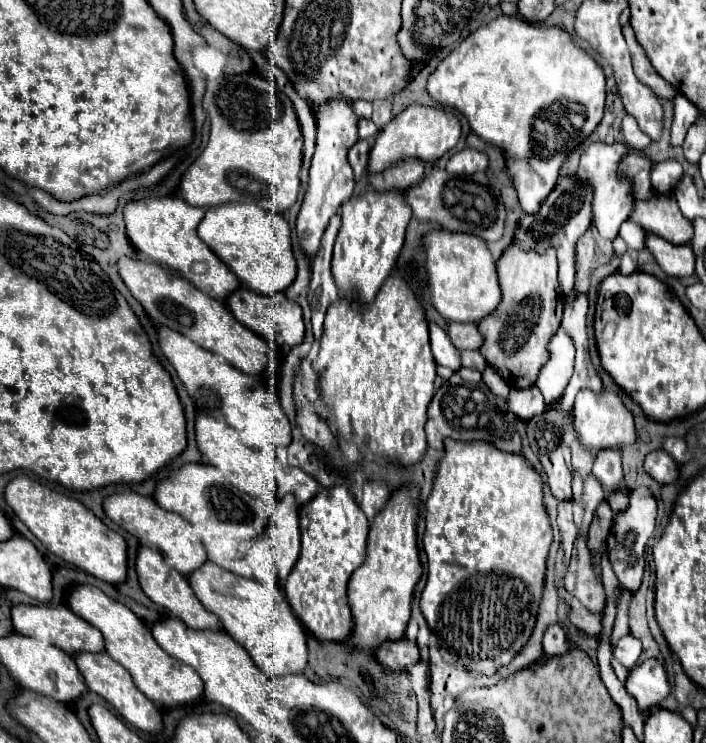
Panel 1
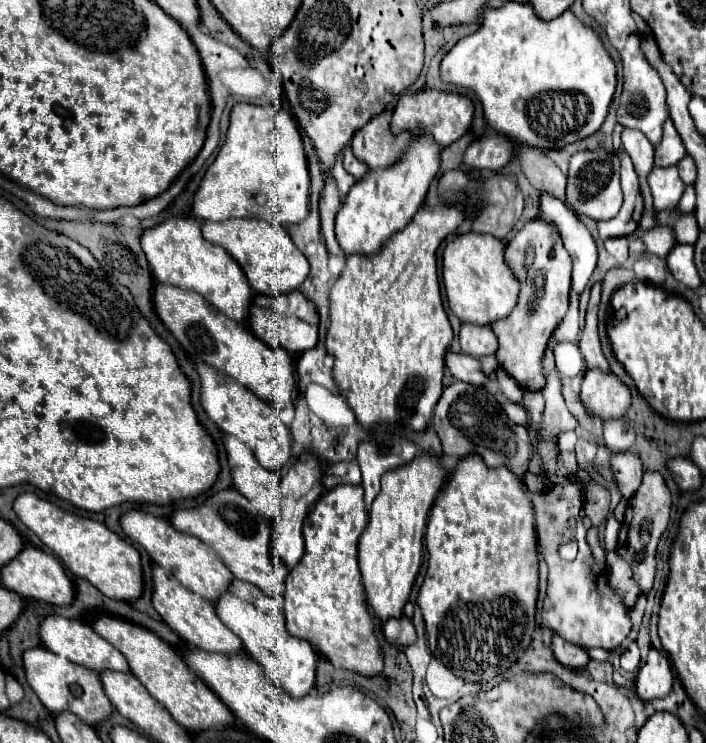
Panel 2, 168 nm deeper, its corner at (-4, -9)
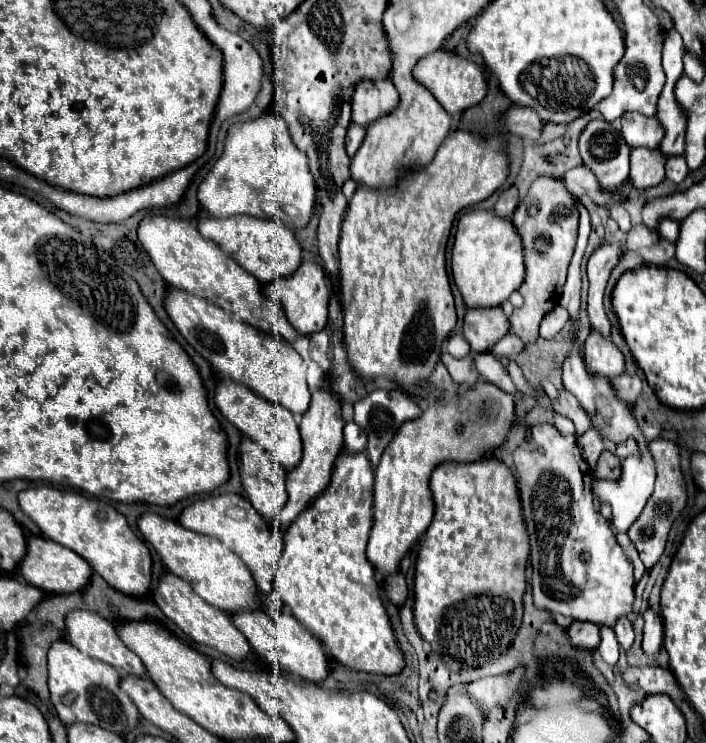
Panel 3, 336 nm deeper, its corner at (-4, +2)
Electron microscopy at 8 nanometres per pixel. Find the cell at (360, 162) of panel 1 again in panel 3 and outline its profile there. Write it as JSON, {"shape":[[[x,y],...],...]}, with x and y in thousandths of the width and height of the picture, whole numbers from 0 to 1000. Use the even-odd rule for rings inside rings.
{"shape":[[[496,167],[493,172],[493,180],[490,180],[490,205],[493,210],[499,213],[504,207],[504,202],[510,199],[510,191],[516,188],[516,180],[518,180],[518,172],[516,170],[507,170],[507,167]]]}

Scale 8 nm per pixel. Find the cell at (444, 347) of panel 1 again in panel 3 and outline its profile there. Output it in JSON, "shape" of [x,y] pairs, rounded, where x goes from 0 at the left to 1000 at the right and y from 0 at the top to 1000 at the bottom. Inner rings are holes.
{"shape":[[[691,474],[671,476],[671,490],[674,490],[677,501],[683,503],[683,509],[686,509],[688,514],[703,517],[708,525],[714,525],[714,528],[725,530],[731,538],[737,538],[737,528],[734,528],[734,522],[728,520],[725,509],[722,509],[722,503],[720,503],[720,498],[717,498],[717,493],[714,493],[703,479],[697,479],[697,476],[691,476]]]}

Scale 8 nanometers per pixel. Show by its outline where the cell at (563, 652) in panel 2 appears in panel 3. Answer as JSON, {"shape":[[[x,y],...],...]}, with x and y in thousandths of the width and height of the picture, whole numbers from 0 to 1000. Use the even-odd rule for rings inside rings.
{"shape":[[[810,837],[810,843],[805,845],[805,856],[813,869],[841,875],[850,867],[850,843],[833,837]]]}

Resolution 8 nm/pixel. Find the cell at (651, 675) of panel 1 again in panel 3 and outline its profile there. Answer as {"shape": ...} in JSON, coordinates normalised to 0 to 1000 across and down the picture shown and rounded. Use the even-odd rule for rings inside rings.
{"shape":[[[918,818],[912,824],[912,864],[909,864],[909,872],[918,880],[932,880],[935,869],[938,869],[938,834],[924,818]]]}

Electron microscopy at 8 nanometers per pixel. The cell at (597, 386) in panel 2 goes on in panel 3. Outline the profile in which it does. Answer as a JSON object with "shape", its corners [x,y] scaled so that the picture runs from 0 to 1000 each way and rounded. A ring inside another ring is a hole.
{"shape":[[[836,444],[830,463],[827,463],[827,485],[836,501],[847,501],[856,503],[861,509],[878,506],[887,495],[884,495],[884,479],[875,471],[875,466],[850,452],[850,447]]]}

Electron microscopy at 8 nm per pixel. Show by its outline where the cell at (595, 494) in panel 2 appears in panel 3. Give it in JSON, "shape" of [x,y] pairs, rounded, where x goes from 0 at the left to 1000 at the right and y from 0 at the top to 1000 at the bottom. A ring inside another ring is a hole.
{"shape":[[[856,606],[847,616],[844,638],[850,646],[877,646],[881,638],[881,622],[861,606]]]}

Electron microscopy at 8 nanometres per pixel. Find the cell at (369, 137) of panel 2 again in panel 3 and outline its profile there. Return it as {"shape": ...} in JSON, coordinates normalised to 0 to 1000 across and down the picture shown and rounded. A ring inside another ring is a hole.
{"shape":[[[552,105],[510,108],[499,129],[499,164],[521,170],[564,140],[564,124]]]}

